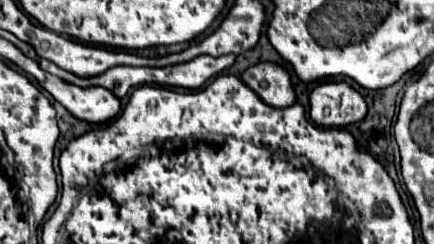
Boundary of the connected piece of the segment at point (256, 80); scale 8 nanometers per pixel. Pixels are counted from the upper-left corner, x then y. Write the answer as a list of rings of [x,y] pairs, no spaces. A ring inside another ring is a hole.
[[[257,63],[249,67],[241,79],[273,107],[289,107],[297,101],[289,71],[277,63]]]

